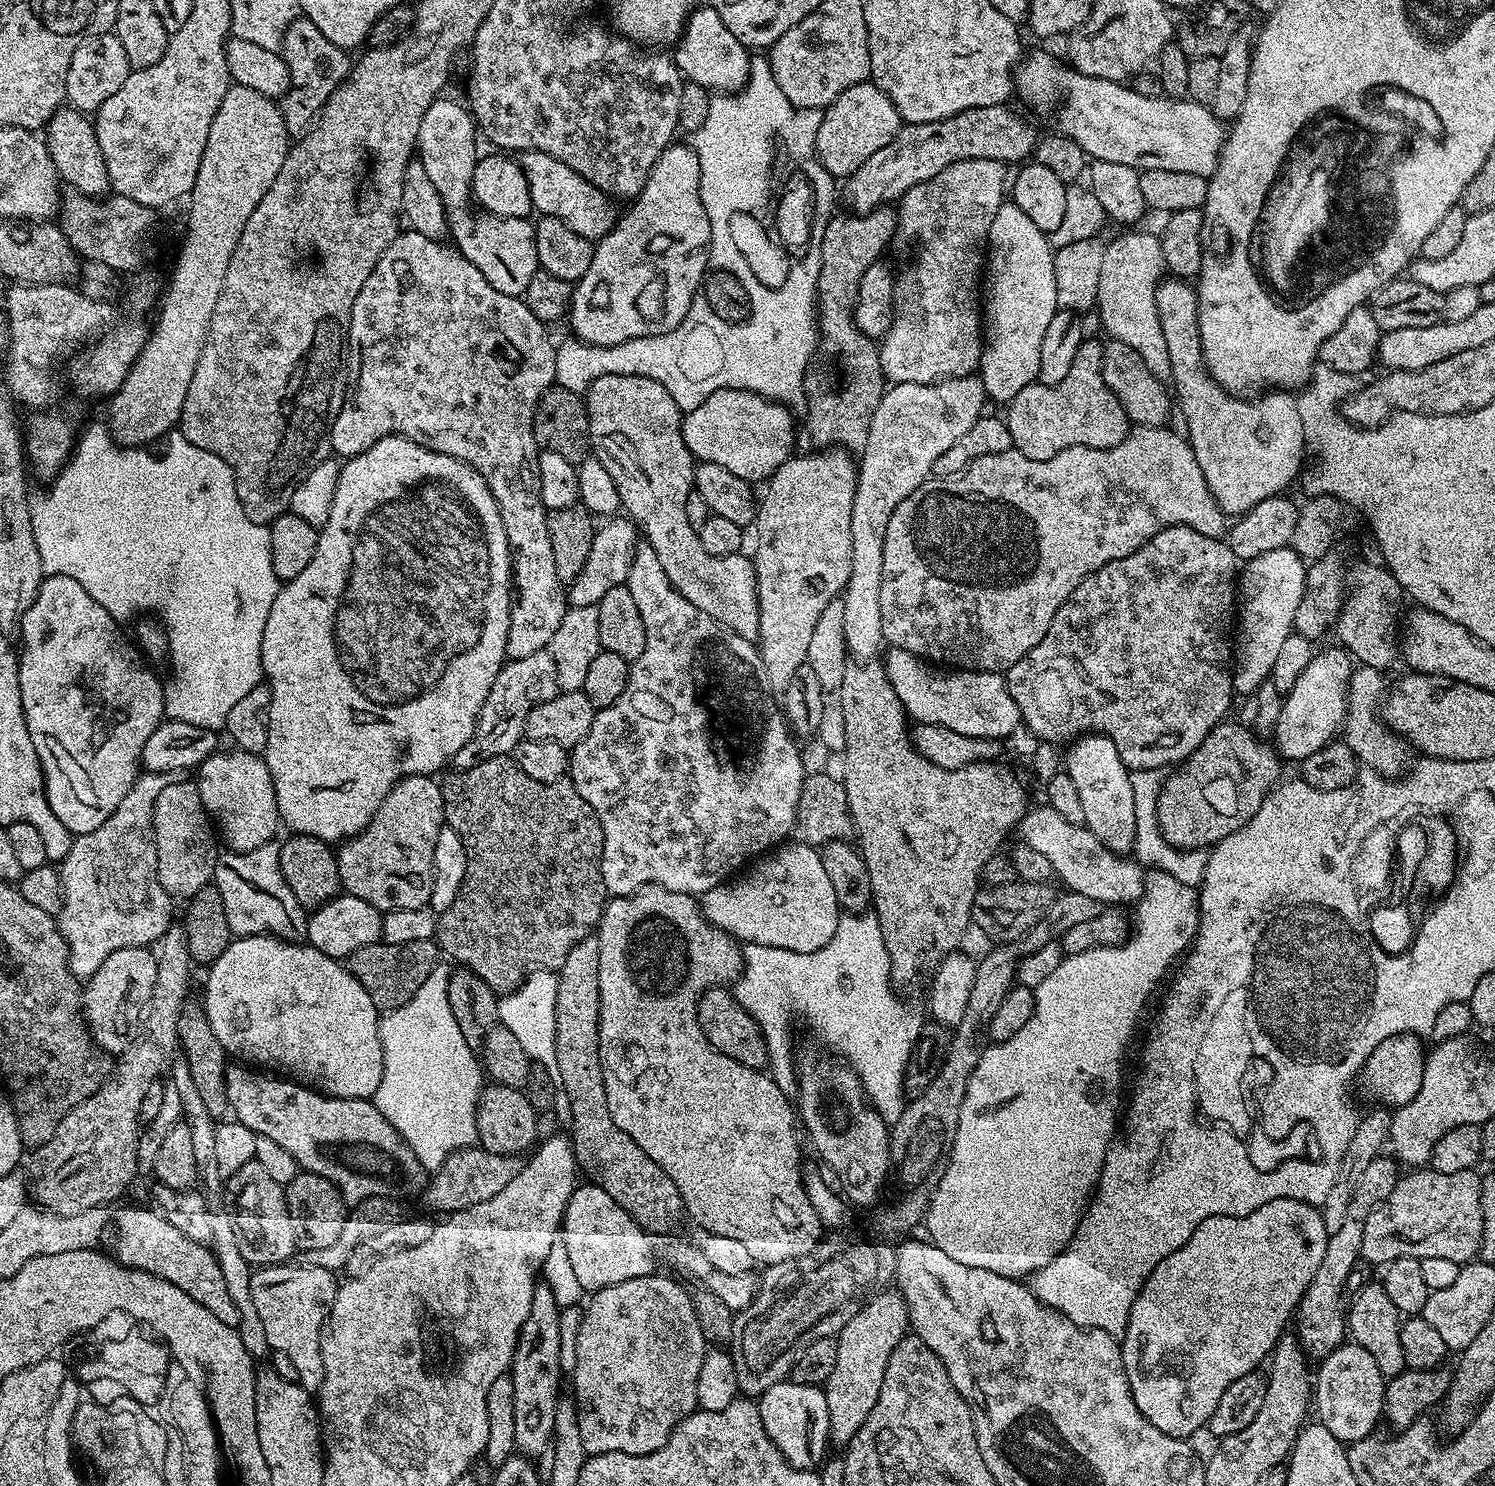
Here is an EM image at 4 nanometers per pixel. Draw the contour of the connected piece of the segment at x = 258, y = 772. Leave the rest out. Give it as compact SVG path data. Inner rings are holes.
M231 751L216 752L205 759L196 770L196 785L221 843L231 852L249 853L271 843L280 828L277 795L272 775L261 755Z

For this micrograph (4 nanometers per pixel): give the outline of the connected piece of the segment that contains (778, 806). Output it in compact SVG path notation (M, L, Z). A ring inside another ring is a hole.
M647 542L637 543L626 587L630 590L634 603L638 605L638 614L642 614L642 626L646 626L646 646L637 660L631 661L626 690L622 690L618 702L599 709L590 726L590 734L586 734L586 738L571 749L570 779L578 794L582 794L586 802L590 802L590 806L596 811L596 817L600 819L604 835L600 863L602 878L605 889L613 897L628 896L651 885L670 891L703 894L714 886L725 883L733 873L743 869L753 858L775 849L791 837L798 798L802 794L806 775L804 760L796 749L797 741L784 718L781 705L776 704L768 693L763 658L753 641L744 640L738 634L728 631L714 618L702 614L698 606L686 602L686 598L682 598L682 594L678 594L678 590L673 588L670 578L666 578L666 570L662 570L658 554L654 554Z

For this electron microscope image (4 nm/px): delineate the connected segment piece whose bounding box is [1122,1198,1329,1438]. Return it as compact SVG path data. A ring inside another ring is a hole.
M1278 1198L1274 1202L1266 1202L1266 1206L1258 1206L1258 1210L1245 1216L1206 1218L1206 1222L1202 1222L1198 1226L1198 1230L1194 1230L1194 1234L1190 1234L1190 1238L1183 1246L1174 1250L1174 1254L1170 1254L1170 1258L1162 1258L1162 1262L1158 1262L1158 1266L1154 1266L1150 1278L1144 1283L1143 1290L1138 1294L1138 1298L1130 1310L1128 1325L1122 1337L1122 1347L1124 1369L1134 1398L1134 1406L1138 1406L1138 1410L1142 1410L1144 1417L1158 1430L1162 1430L1162 1434L1192 1438L1199 1428L1201 1431L1207 1425L1210 1414L1214 1414L1214 1409L1218 1407L1218 1401L1222 1398L1222 1394L1226 1394L1226 1386L1230 1386L1230 1382L1238 1382L1238 1378L1242 1378L1242 1374L1257 1371L1261 1367L1260 1363L1263 1360L1265 1363L1271 1357L1278 1338L1285 1335L1287 1328L1284 1327L1287 1324L1289 1327L1290 1321L1295 1317L1300 1300L1306 1294L1314 1274L1318 1274L1318 1266L1322 1266L1328 1238L1326 1222L1322 1222L1322 1214L1317 1205L1298 1202L1294 1198Z

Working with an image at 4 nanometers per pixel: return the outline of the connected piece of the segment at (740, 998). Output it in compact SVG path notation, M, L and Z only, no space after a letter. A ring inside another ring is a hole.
M875 914L841 915L834 938L830 938L822 950L814 950L810 954L757 944L744 944L742 949L744 969L734 984L734 995L736 1001L754 1018L754 1022L758 1022L766 1038L770 1075L777 1086L791 1093L798 1084L794 1072L792 1076L792 1012L797 1012L812 1027L813 1034L824 1039L826 1047L833 1048L840 1055L837 1057L847 1061L860 1079L864 1095L877 1114L885 1118L901 1116L906 1103L904 1071L912 1053L914 1038L920 1035L922 1020L910 1009L903 1008L899 998L892 993L892 963Z

